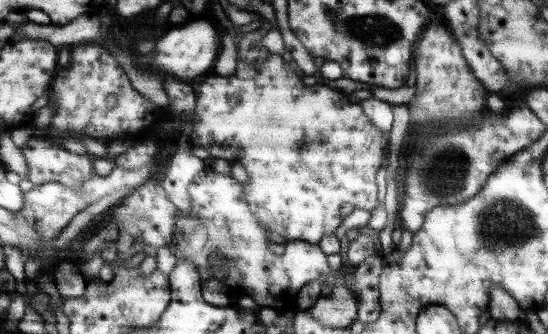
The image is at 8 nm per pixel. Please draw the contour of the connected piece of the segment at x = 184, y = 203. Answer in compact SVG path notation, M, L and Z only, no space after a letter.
M182 133L178 137L178 150L173 156L166 177L161 181L161 186L167 193L167 198L175 207L183 213L193 211L193 204L189 198L188 186L193 181L193 178L204 167L204 161L192 154L189 150L189 136Z

